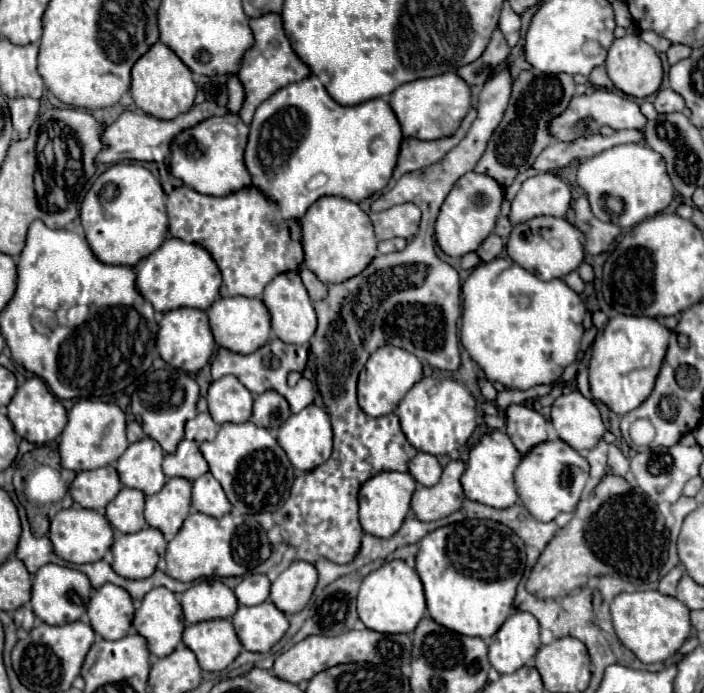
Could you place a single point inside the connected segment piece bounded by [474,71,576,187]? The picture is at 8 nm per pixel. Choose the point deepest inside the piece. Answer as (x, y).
(537, 98)

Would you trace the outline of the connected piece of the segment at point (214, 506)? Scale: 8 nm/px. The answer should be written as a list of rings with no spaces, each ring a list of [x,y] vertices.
[[[204,473],[192,483],[192,505],[210,517],[224,517],[232,507],[222,485],[212,477],[212,473]]]

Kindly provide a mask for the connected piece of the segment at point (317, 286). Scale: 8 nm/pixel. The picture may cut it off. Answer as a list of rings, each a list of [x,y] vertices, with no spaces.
[[[302,267],[300,277],[302,277],[302,283],[304,283],[304,287],[308,289],[308,293],[310,293],[310,297],[312,297],[314,301],[326,297],[326,285],[324,285],[324,283],[322,283],[310,269]]]

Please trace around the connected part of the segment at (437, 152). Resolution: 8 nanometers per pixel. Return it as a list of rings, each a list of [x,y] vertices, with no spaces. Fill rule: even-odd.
[[[470,109],[470,113],[464,117],[460,129],[450,135],[450,137],[442,137],[442,139],[434,139],[434,141],[420,141],[416,137],[408,137],[402,141],[402,149],[400,149],[400,157],[398,157],[398,165],[394,169],[394,177],[392,177],[392,183],[402,177],[404,173],[408,171],[414,171],[414,169],[422,169],[422,167],[428,167],[436,161],[442,161],[442,157],[454,147],[458,145],[464,135],[468,133],[472,121],[476,119],[476,109]]]

